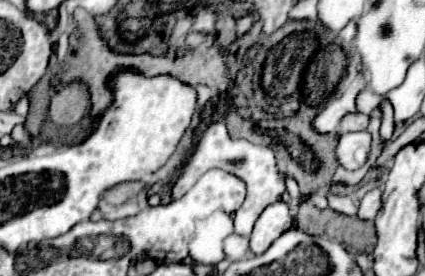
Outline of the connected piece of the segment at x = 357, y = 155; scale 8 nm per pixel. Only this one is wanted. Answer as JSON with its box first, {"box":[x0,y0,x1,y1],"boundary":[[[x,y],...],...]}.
{"box":[335,129,371,169],"boundary":[[[338,129],[339,141],[337,141],[337,147],[335,147],[335,157],[337,157],[337,163],[345,169],[359,169],[365,161],[367,161],[367,155],[369,155],[369,147],[371,147],[371,135],[367,131],[345,131],[341,133]]]}

